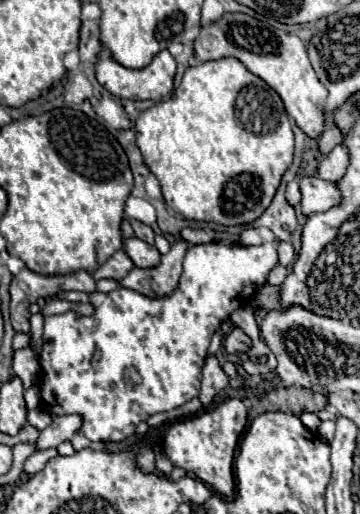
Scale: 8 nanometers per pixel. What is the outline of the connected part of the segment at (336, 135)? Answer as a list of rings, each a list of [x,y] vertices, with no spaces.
[[[326,123],[324,133],[322,133],[322,137],[318,139],[318,147],[320,147],[322,153],[330,153],[332,147],[338,145],[342,139],[344,139],[344,137],[342,137],[342,131],[340,131],[334,123]]]

